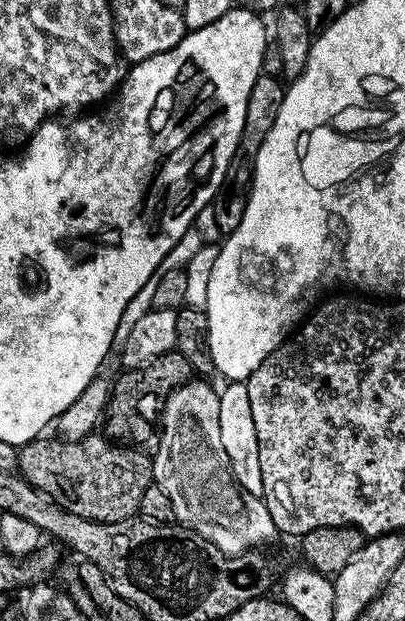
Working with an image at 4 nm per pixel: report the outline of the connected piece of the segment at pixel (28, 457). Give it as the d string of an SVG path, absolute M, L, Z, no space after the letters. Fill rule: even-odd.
M91 434L82 440L53 438L30 440L18 448L18 467L23 480L48 494L61 508L98 524L115 524L138 512L144 490L152 486L154 465L141 447L111 442L105 435Z

